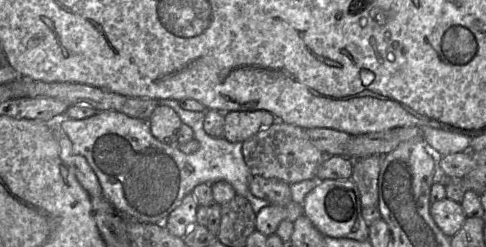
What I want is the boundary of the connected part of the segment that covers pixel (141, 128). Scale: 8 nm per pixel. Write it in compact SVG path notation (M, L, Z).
M173 99L158 100L160 105L172 108L180 117L182 123L192 128L194 139L200 144L199 149L192 154L185 154L175 144L166 144L156 139L150 130L148 120L129 117L116 111L97 111L93 116L75 120L68 117L60 118L60 127L71 141L74 153L86 158L100 183L103 197L111 206L126 218L139 223L163 223L168 215L177 208L184 197L202 183L213 184L226 181L237 194L240 190L250 192L248 183L250 173L242 155L242 143L231 143L224 138L213 138L206 134L203 128L205 111L194 112L182 109L178 101Z

